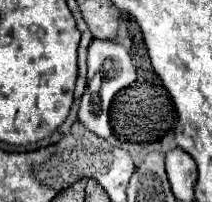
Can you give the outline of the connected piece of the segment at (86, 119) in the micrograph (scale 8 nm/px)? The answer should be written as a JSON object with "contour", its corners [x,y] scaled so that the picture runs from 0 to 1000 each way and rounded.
{"contour":[[[434,193],[415,233],[415,421],[377,500],[368,589],[462,678],[491,678],[491,688],[519,678],[528,668],[528,629],[519,629],[528,500],[575,441],[613,431],[632,401],[642,401],[642,332],[613,292],[613,262],[547,203]]]}

